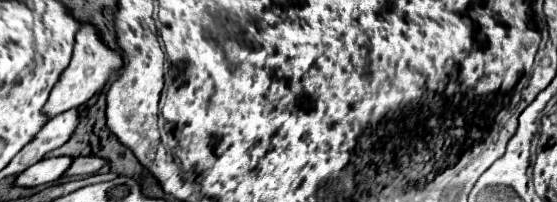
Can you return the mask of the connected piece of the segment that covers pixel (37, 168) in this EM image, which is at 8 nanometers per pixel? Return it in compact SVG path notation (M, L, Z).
M58 156L58 158L44 158L38 164L34 164L30 170L22 172L16 178L18 186L40 186L40 184L50 184L56 182L58 178L64 176L64 172L72 166L74 158L70 156Z

